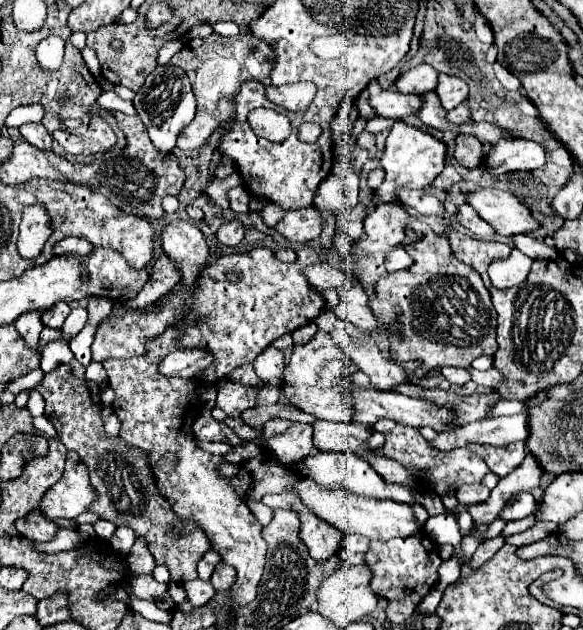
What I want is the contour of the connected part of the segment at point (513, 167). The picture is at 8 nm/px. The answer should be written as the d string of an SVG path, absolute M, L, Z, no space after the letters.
M503 139L489 149L485 167L493 175L509 171L533 171L543 167L547 161L545 145L529 139Z

